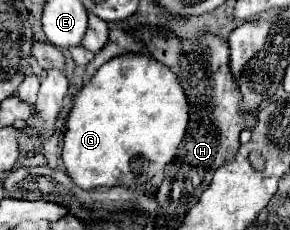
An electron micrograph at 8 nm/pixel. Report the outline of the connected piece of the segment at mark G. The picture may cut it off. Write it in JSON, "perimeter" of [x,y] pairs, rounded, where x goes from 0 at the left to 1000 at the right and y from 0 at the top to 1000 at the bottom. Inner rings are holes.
{"perimeter":[[[428,235],[428,243],[400,243],[386,261],[372,261],[372,278],[359,278],[324,330],[317,348],[276,391],[276,409],[255,435],[255,461],[241,478],[234,530],[228,530],[228,583],[221,583],[221,652],[214,652],[214,713],[221,739],[234,748],[234,765],[255,783],[255,800],[269,800],[290,826],[310,817],[338,817],[338,809],[400,809],[400,800],[428,800],[434,817],[455,809],[497,809],[503,791],[517,791],[552,739],[566,739],[566,722],[607,678],[607,643],[621,635],[621,617],[634,609],[634,583],[648,565],[648,504],[655,504],[655,470],[648,470],[648,417],[634,417],[634,383],[614,348],[614,330],[566,278],[552,278],[538,252],[510,243],[510,235]]]}

